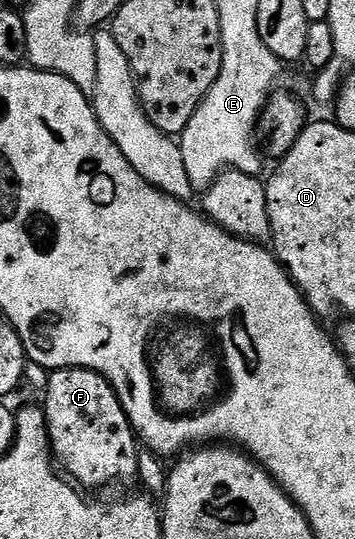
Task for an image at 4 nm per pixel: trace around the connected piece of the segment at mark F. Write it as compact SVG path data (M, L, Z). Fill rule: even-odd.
M86 368L52 370L46 377L47 395L41 401L41 409L47 418L53 458L62 473L91 490L114 482L134 483L139 476L141 446L109 380Z

